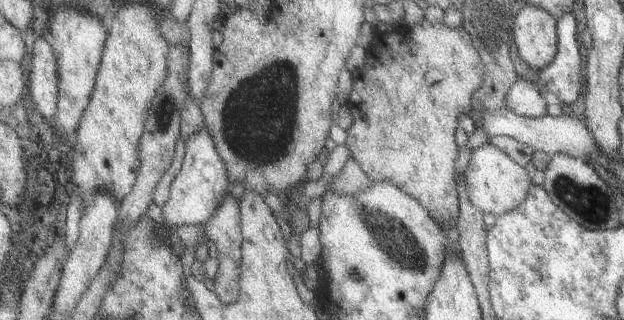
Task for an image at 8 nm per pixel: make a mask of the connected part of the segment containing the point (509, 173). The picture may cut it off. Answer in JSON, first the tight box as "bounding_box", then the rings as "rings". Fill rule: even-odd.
{"bounding_box":[465,143,532,217],"rings":[[[490,143],[472,150],[465,178],[469,185],[472,205],[481,209],[483,213],[493,213],[496,217],[518,208],[527,199],[532,188],[532,181],[526,168],[520,167],[518,163],[510,159],[509,155]]]}

